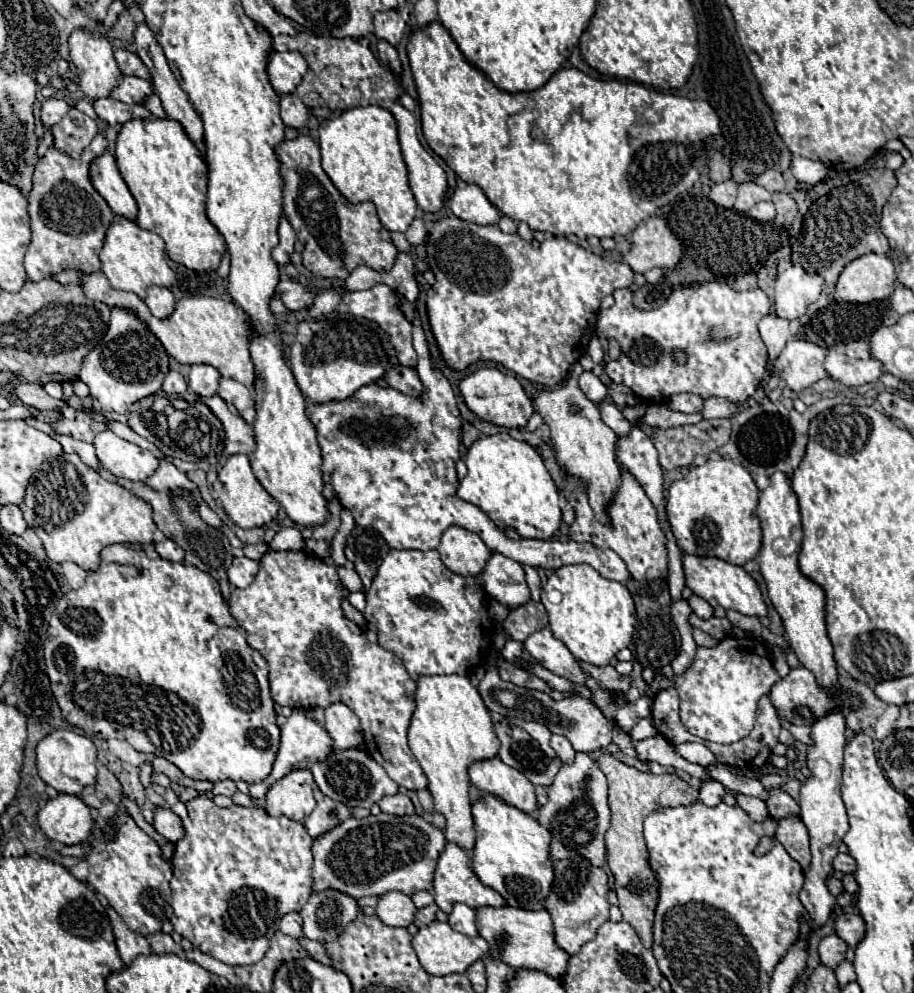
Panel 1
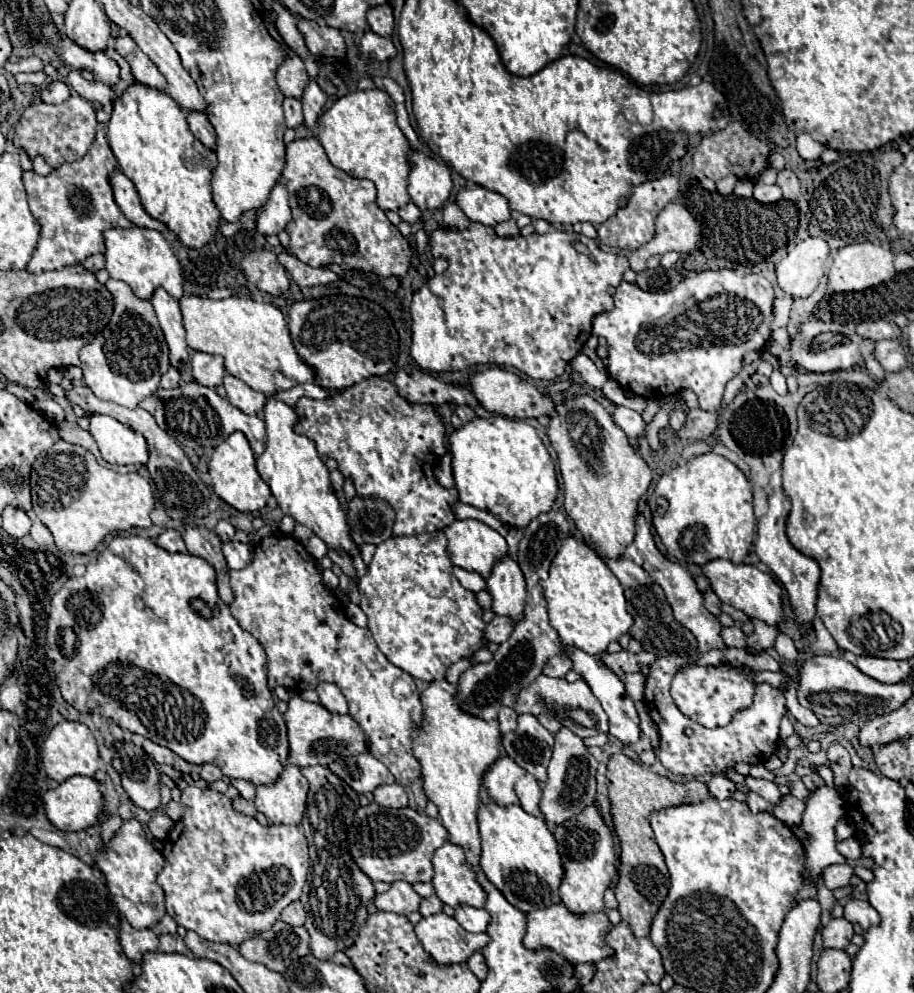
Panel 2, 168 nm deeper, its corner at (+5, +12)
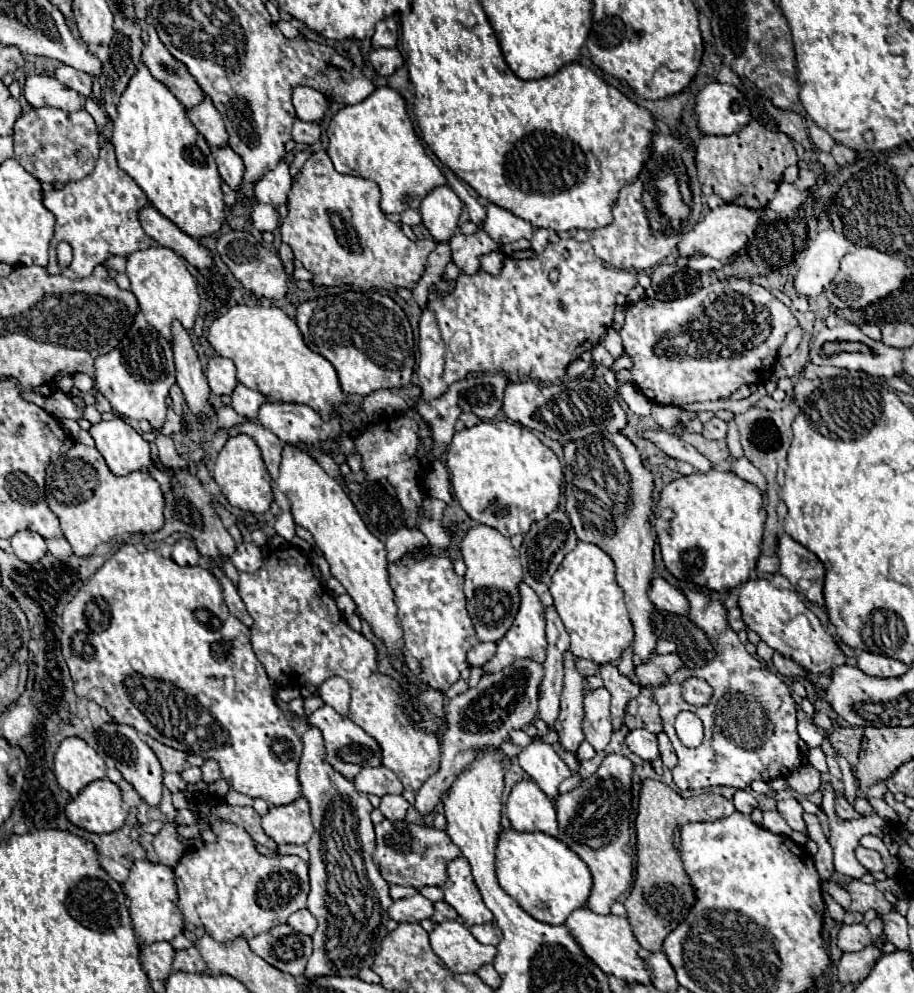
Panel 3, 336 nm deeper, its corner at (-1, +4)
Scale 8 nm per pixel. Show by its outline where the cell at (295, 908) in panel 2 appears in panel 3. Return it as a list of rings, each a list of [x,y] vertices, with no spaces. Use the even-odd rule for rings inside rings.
[[[307,908],[293,912],[293,914],[287,918],[287,924],[289,924],[291,928],[295,928],[297,932],[307,934],[307,936],[311,936],[311,934],[317,930],[317,920],[315,920],[315,916],[313,916]]]

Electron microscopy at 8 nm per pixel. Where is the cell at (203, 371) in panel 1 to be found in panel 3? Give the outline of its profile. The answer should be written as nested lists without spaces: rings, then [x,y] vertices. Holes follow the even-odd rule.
[[[213,356],[209,358],[209,366],[207,366],[207,380],[211,386],[211,392],[221,396],[221,394],[231,394],[237,378],[235,378],[235,364],[229,358],[221,358],[221,356]]]

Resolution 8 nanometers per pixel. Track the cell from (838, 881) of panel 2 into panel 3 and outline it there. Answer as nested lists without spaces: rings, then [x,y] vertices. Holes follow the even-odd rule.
[[[827,880],[827,882],[823,882],[821,884],[821,888],[823,888],[823,892],[827,892],[843,910],[849,910],[849,904],[851,904],[851,898],[849,898],[849,894],[847,894],[847,890],[845,888],[841,888],[841,886],[837,886],[837,884],[833,884],[833,880]]]

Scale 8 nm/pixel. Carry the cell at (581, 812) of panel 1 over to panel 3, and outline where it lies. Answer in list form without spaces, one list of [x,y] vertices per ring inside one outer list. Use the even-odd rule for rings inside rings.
[[[567,650],[563,654],[565,678],[563,678],[563,694],[561,694],[561,710],[555,722],[555,730],[559,732],[559,742],[565,750],[577,752],[577,746],[585,740],[581,722],[583,722],[583,696],[587,680],[575,668],[577,658]]]

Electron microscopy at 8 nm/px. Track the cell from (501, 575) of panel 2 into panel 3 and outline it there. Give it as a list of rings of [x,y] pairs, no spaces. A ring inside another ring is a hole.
[[[519,584],[519,592],[521,592],[521,606],[519,612],[515,616],[513,626],[509,628],[509,632],[497,642],[497,652],[495,656],[483,666],[483,674],[493,674],[503,670],[505,666],[513,664],[519,658],[529,658],[535,660],[539,664],[545,662],[545,650],[547,650],[547,640],[545,640],[545,608],[539,600],[539,596],[535,594],[535,590],[531,590],[527,584]]]

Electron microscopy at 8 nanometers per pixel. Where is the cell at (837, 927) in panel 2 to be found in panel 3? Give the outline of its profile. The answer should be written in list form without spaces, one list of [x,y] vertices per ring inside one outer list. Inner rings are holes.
[[[865,924],[841,926],[839,936],[837,936],[837,946],[843,952],[859,952],[869,944],[871,944],[871,934],[869,934]]]

